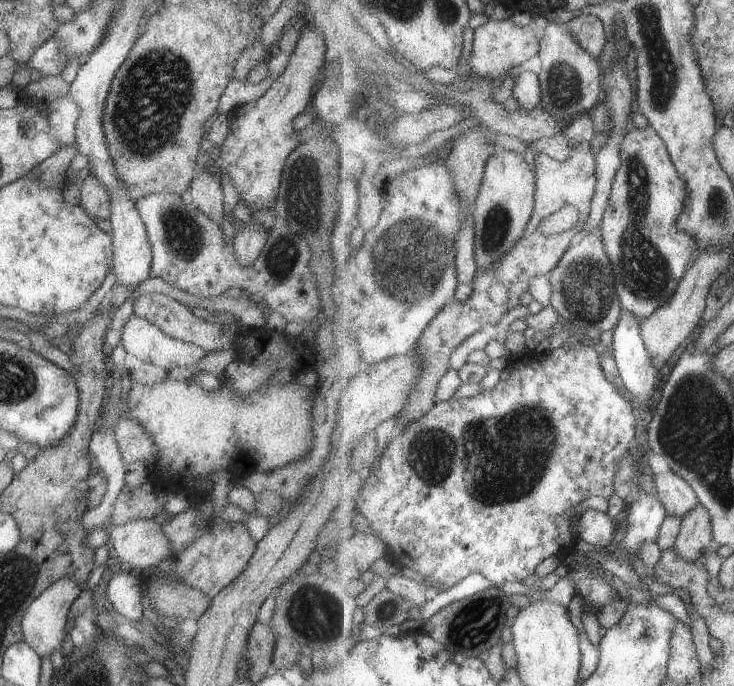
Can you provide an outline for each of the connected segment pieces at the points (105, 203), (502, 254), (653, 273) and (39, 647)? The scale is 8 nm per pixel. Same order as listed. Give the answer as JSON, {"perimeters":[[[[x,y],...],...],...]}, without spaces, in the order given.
{"perimeters":[[[[88,175],[80,184],[80,206],[94,221],[97,219],[108,220],[111,215],[112,202],[108,190],[100,184],[96,176]]],[[[501,148],[486,166],[486,178],[476,202],[476,258],[479,272],[496,268],[526,236],[536,211],[539,170],[526,162],[524,153]]],[[[651,125],[647,128],[632,127],[622,144],[622,158],[622,168],[614,180],[611,203],[605,214],[602,231],[606,250],[616,268],[623,307],[646,319],[672,302],[682,278],[686,277],[698,255],[699,244],[694,236],[678,228],[678,220],[690,196],[688,181],[680,174],[667,142],[656,128]]],[[[70,576],[57,580],[49,586],[26,610],[21,620],[21,628],[25,641],[38,652],[41,658],[49,658],[52,652],[62,646],[66,638],[66,622],[68,622],[68,610],[72,602],[80,596],[80,586]]]]}

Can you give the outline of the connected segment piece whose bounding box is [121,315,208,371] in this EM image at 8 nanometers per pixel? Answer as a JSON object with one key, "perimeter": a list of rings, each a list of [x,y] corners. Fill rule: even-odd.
{"perimeter":[[[132,315],[124,325],[121,342],[128,355],[134,356],[134,364],[150,363],[167,371],[173,368],[184,368],[196,364],[208,354],[206,350],[195,344],[182,342],[162,332],[158,326],[148,322],[146,318]]]}

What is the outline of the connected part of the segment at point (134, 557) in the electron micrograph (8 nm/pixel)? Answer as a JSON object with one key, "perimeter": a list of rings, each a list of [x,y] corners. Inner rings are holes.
{"perimeter":[[[154,519],[114,526],[109,545],[120,566],[139,573],[154,570],[164,559],[173,557],[168,538]]]}

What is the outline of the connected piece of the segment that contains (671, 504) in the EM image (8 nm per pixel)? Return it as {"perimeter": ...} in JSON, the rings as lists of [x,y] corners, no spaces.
{"perimeter":[[[672,468],[656,475],[655,483],[669,516],[684,519],[701,504],[700,497],[692,484]]]}

